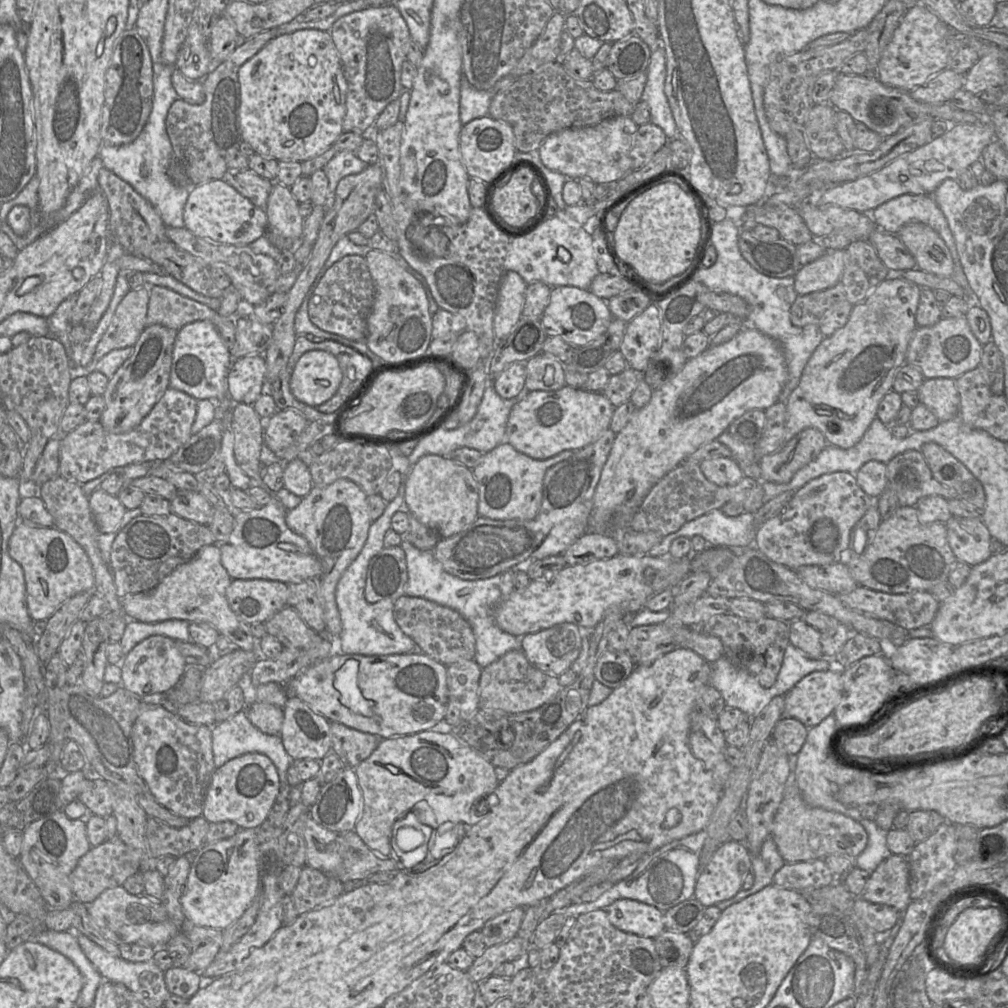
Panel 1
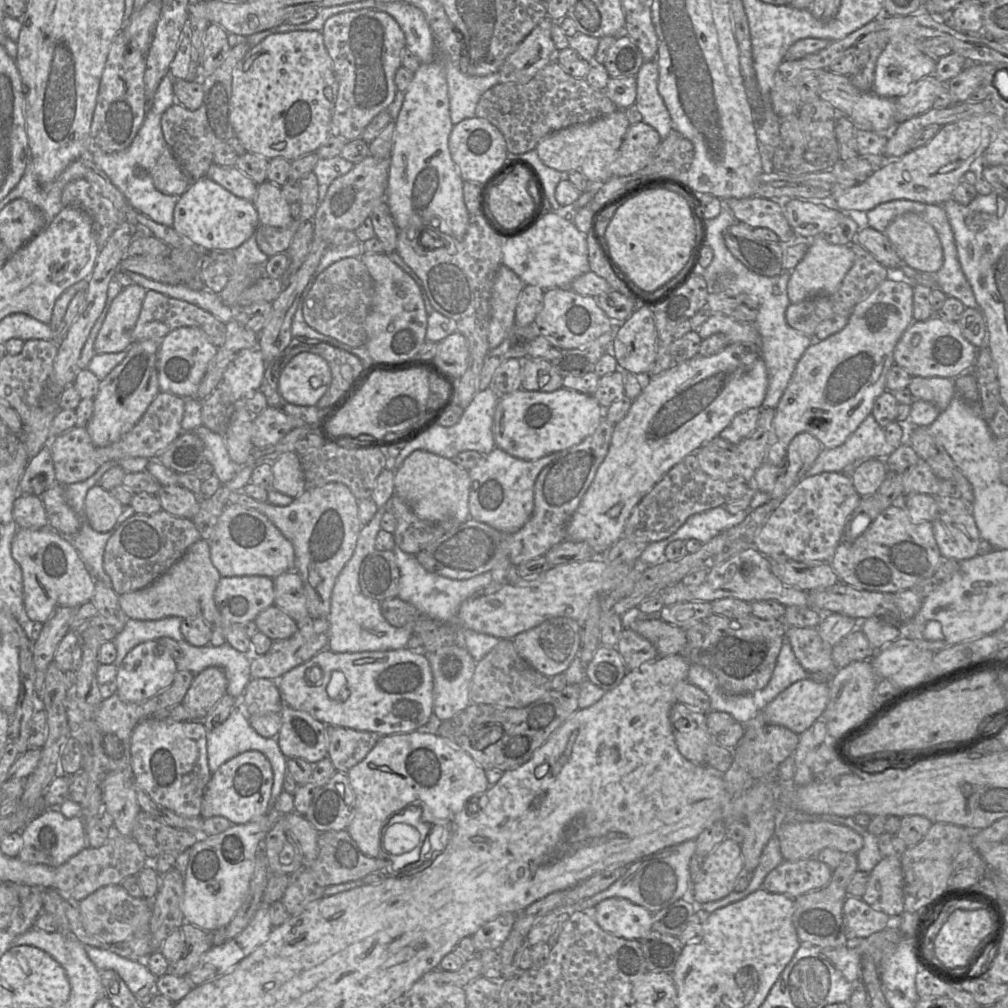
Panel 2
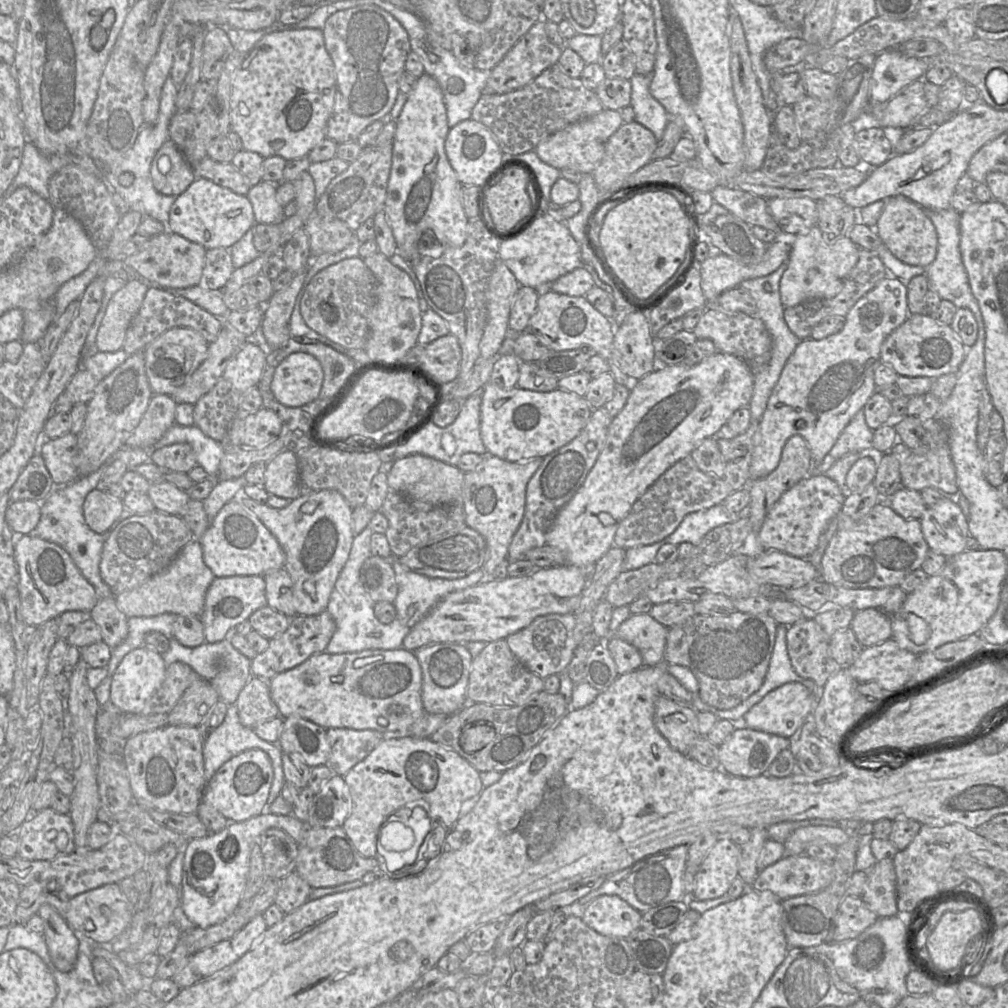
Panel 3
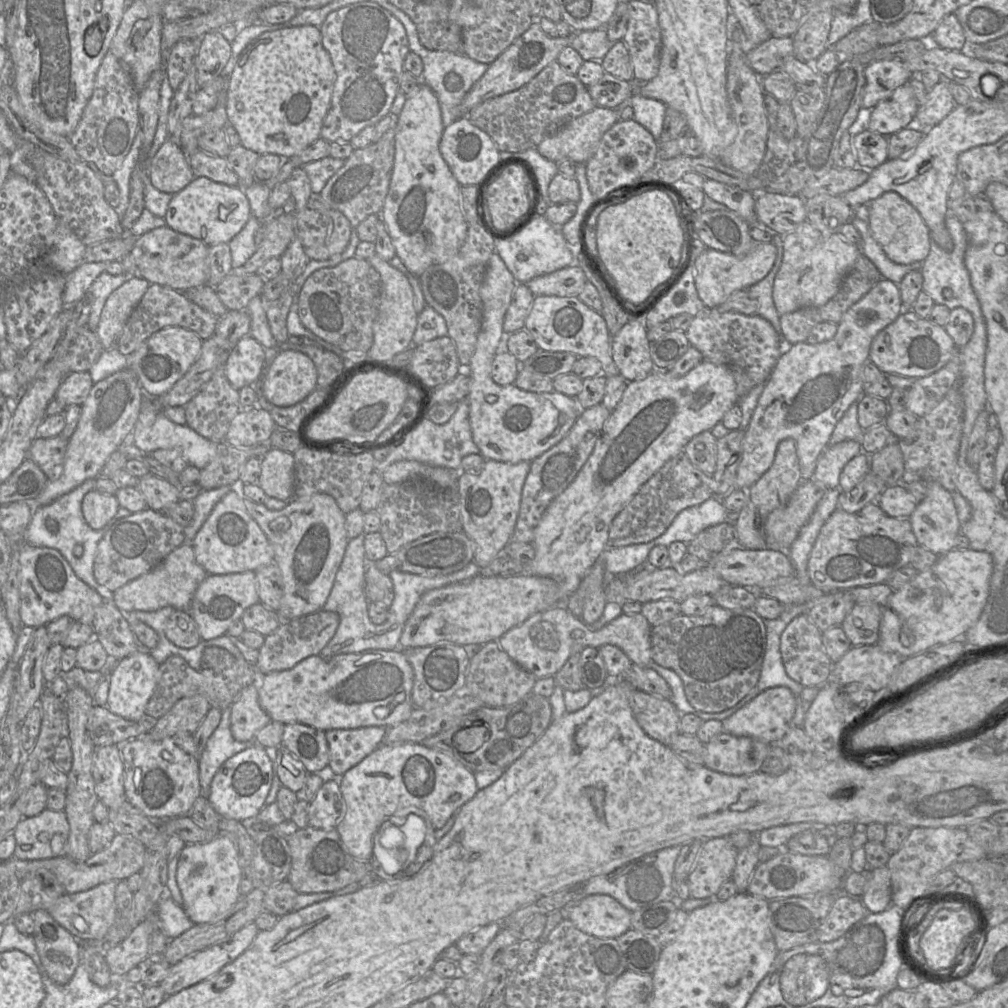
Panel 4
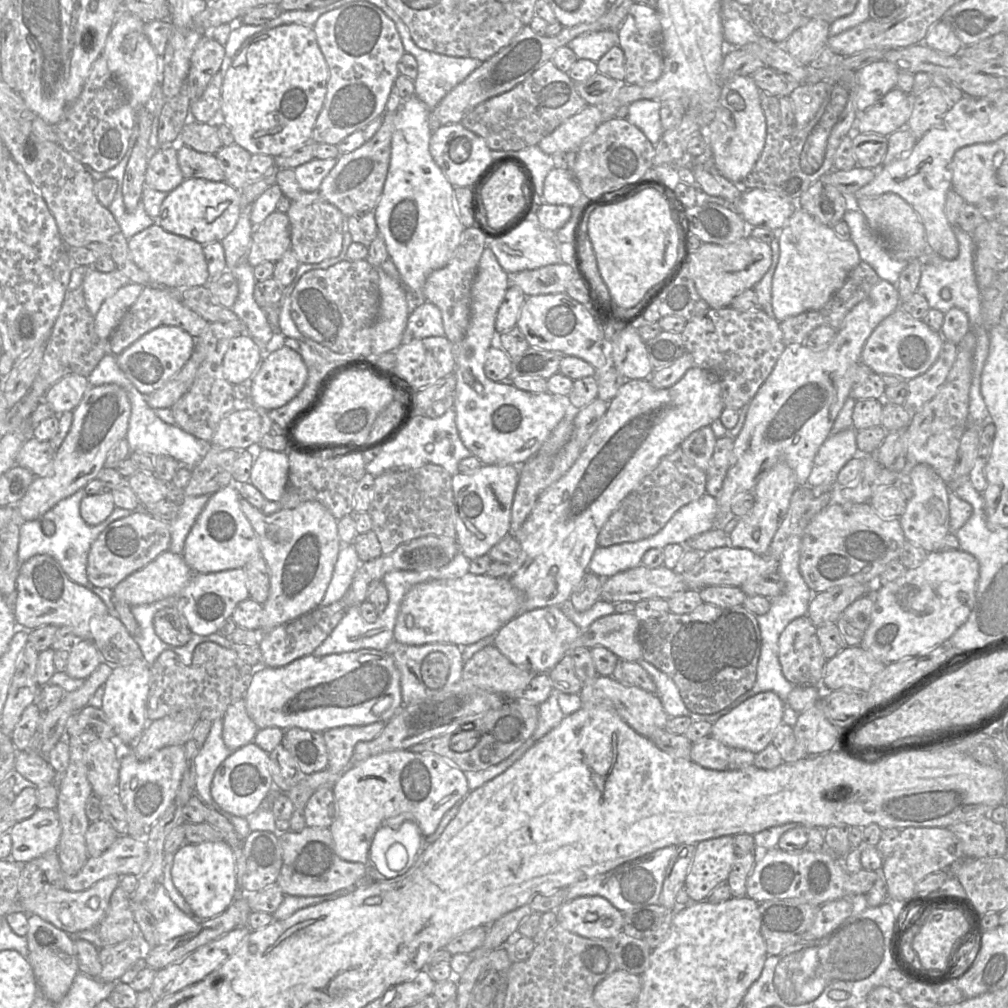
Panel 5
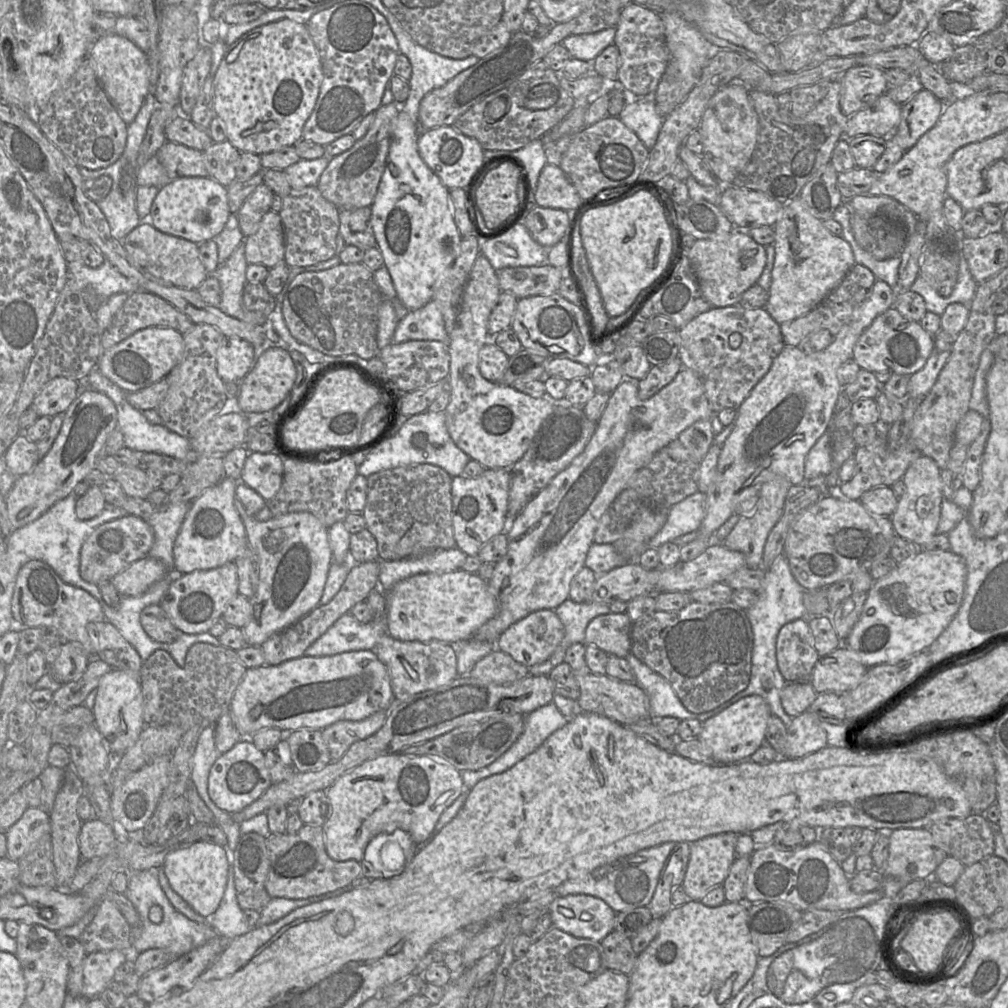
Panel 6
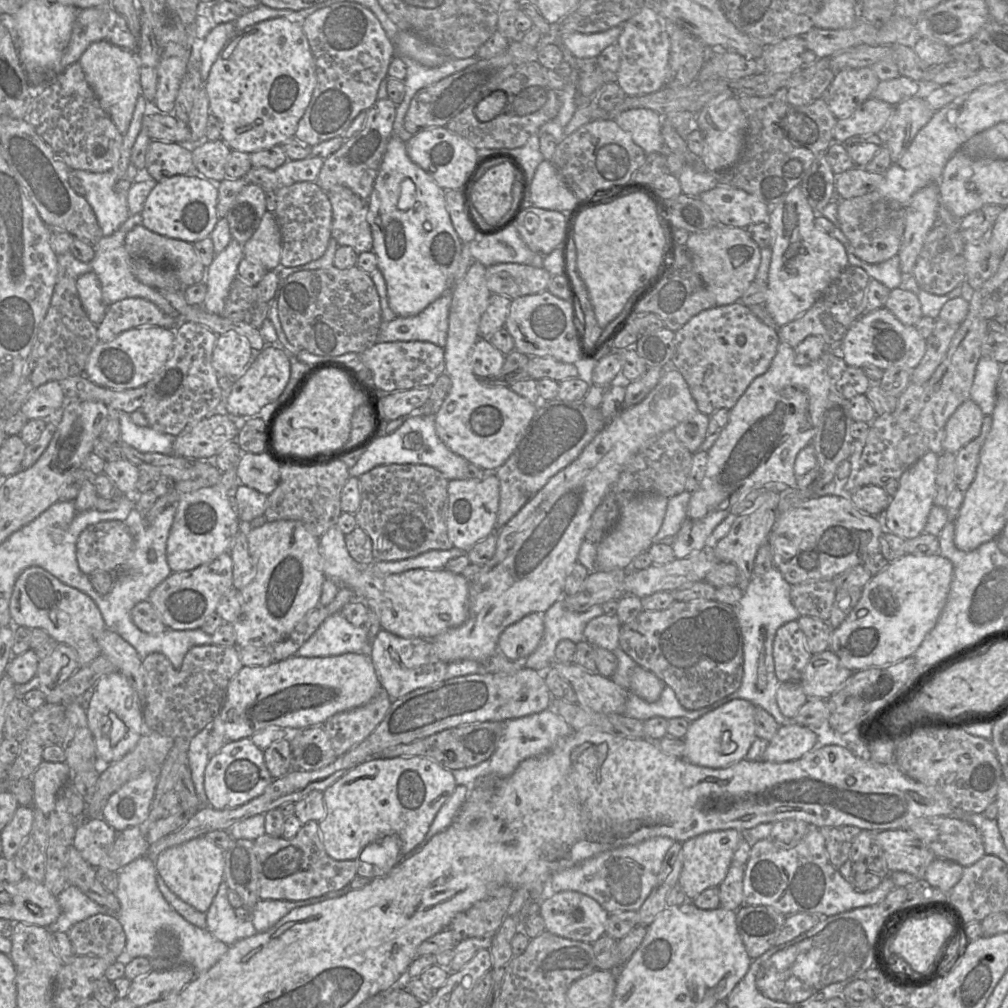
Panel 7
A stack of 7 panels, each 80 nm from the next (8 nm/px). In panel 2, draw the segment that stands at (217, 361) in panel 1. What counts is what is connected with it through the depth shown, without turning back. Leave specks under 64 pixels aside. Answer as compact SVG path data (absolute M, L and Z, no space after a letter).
M180 327L161 341L157 355L158 381L161 392L169 392L184 399L195 398L199 384L218 347L197 327Z

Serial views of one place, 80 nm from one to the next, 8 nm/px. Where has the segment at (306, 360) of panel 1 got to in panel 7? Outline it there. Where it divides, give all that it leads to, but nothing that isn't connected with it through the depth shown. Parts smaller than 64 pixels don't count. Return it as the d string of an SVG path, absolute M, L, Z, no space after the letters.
M265 348L256 361L237 380L234 381L227 399L227 413L231 417L241 417L258 413L264 406L275 402L290 379L290 361L284 351Z

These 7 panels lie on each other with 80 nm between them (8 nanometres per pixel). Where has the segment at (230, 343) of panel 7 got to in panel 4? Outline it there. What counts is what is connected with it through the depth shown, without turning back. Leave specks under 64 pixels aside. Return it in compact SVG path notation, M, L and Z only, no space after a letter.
M250 334L233 347L224 366L225 375L234 389L255 384L265 373L264 347Z

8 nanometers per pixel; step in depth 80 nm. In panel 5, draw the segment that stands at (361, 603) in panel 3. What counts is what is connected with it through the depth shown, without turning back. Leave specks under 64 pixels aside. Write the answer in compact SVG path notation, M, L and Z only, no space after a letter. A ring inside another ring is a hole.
M343 545L334 567L332 579L319 606L329 606L343 597L360 564L361 561L354 545ZM353 606L312 655L323 657L360 649L385 651L393 641L394 626L390 635L386 632L373 633L371 623L361 616L359 606Z

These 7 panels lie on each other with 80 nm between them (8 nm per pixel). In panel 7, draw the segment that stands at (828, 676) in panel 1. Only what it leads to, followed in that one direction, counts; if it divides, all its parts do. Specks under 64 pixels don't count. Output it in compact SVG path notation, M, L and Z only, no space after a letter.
M745 699L732 700L719 708L690 722L683 741L685 743L684 759L692 764L709 767L725 768L746 758L755 734L756 706Z

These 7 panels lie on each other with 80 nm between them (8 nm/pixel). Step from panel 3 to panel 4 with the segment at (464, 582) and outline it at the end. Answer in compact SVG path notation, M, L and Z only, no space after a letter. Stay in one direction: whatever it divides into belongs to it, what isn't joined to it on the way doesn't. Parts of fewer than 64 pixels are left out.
M470 562L463 569L448 575L425 577L408 572L392 571L389 576L394 586L394 600L387 620L376 627L393 624L405 626L421 596L429 590L467 581L479 575L480 567Z

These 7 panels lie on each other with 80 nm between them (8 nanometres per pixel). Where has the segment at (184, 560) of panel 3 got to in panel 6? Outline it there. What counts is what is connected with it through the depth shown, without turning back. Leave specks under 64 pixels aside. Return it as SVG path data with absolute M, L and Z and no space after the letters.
M154 557L133 562L111 579L119 596L140 596L155 582L167 575L164 565Z

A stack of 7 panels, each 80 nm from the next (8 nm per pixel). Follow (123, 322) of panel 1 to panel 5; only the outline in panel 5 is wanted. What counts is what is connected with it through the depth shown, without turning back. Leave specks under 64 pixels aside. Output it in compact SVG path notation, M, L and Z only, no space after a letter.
M131 282L119 288L102 303L98 313L94 316L94 328L99 338L109 340L143 289L144 286Z

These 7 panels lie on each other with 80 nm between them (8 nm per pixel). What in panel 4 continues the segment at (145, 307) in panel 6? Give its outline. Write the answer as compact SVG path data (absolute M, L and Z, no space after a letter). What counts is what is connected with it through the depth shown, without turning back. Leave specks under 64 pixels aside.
M151 284L127 320L116 348L127 356L152 334L167 327L182 327L195 332L202 340L208 340L214 335L218 320L219 318L191 302L177 290Z

